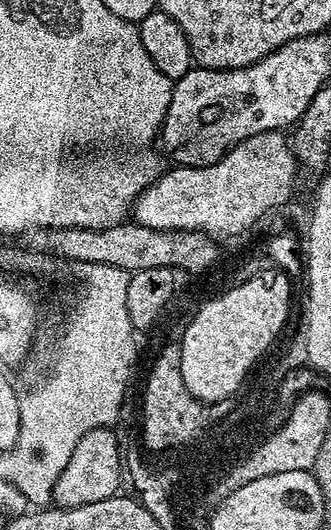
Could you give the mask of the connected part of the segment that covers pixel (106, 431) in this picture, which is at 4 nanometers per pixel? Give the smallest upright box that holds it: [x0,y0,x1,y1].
[52,427,123,508]

